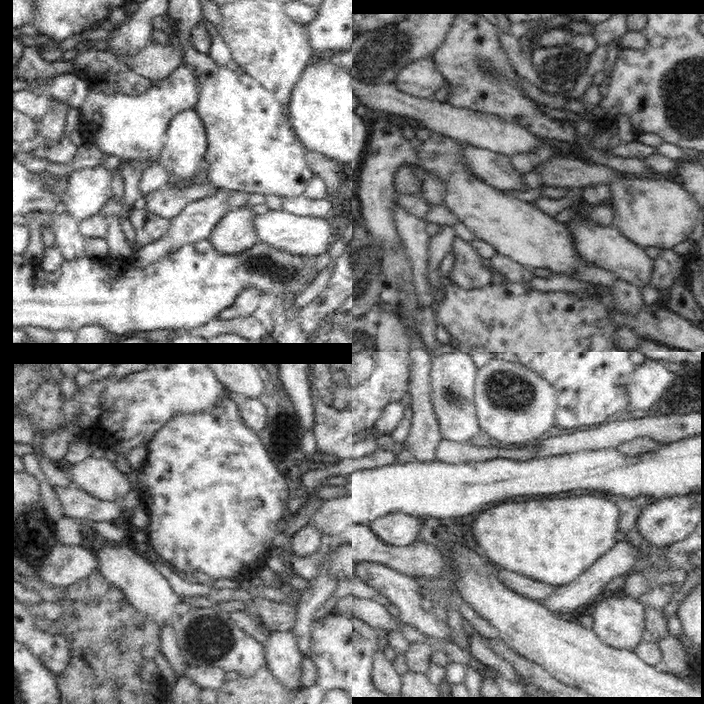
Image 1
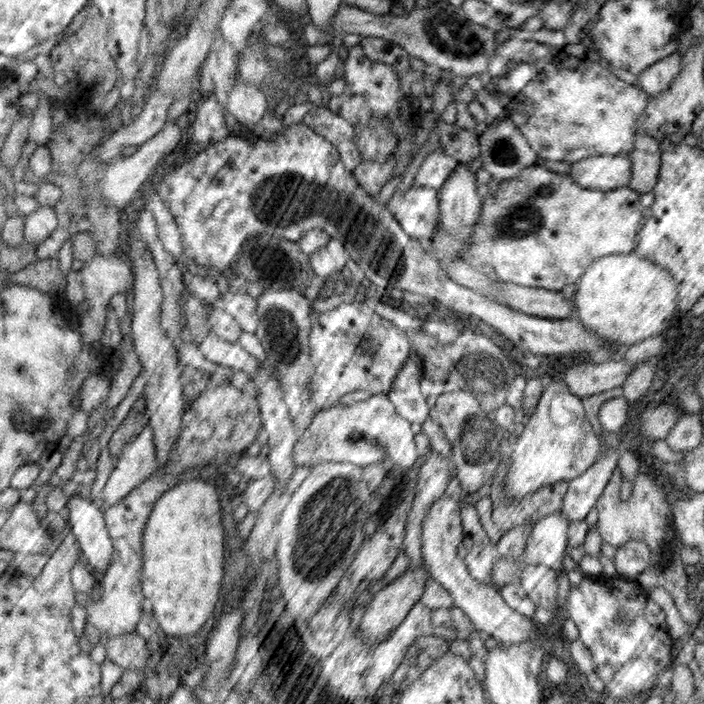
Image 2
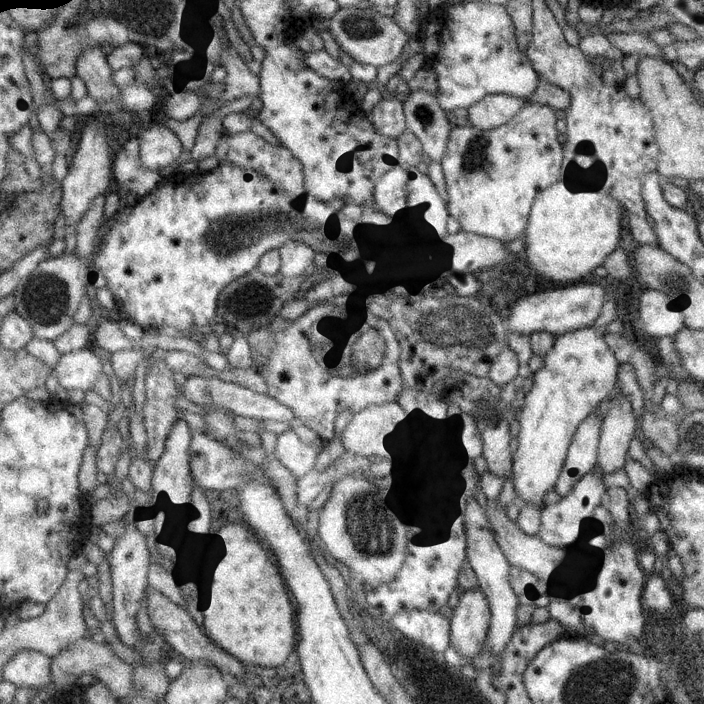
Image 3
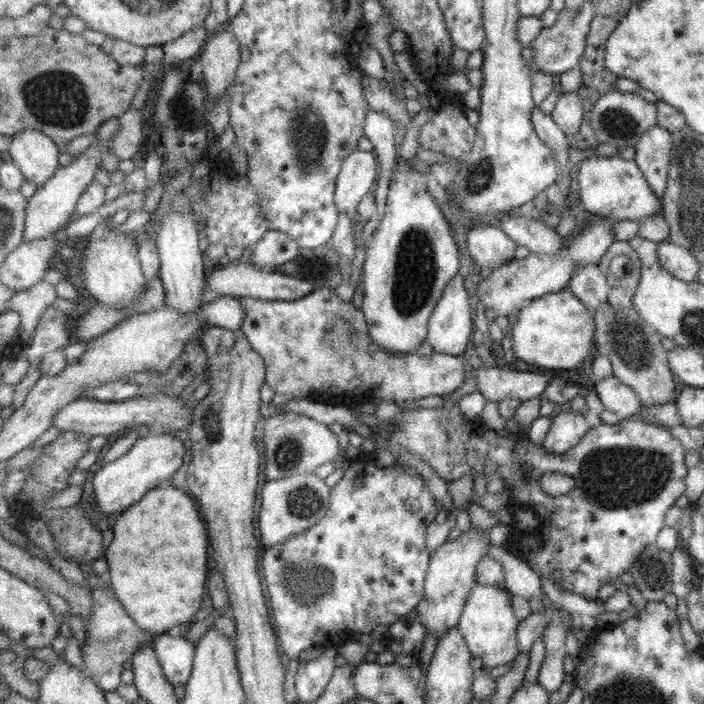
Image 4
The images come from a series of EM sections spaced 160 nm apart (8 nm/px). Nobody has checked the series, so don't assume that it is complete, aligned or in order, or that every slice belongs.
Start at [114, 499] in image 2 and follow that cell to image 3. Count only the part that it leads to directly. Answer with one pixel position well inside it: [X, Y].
[172, 482]

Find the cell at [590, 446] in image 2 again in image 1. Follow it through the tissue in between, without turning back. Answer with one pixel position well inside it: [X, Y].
[514, 228]

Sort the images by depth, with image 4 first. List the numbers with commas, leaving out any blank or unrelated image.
4, 1, 3, 2

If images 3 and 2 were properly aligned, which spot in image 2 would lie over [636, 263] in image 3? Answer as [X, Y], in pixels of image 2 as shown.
[644, 363]

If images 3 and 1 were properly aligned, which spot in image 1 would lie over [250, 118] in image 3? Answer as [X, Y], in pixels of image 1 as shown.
[111, 377]

